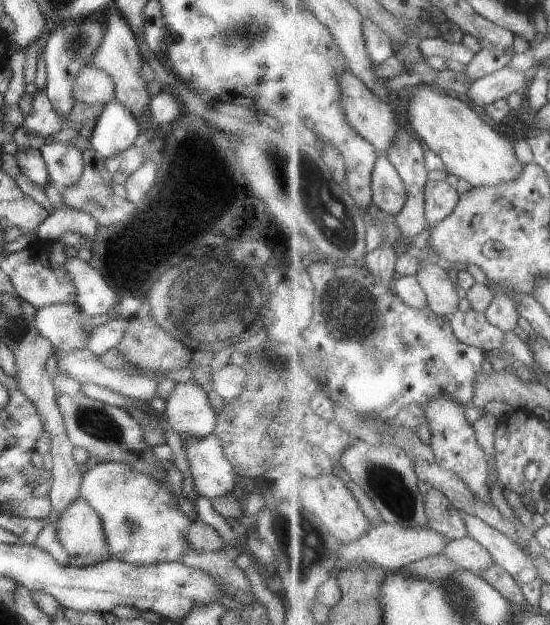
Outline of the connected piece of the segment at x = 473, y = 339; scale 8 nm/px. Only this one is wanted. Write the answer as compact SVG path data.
M459 311L450 317L457 336L467 344L491 352L493 349L502 349L505 342L505 331L495 326L486 313L476 311Z

